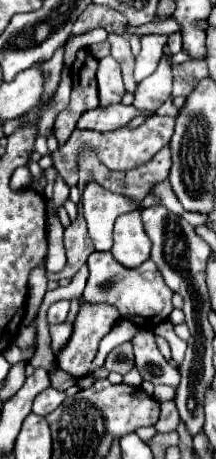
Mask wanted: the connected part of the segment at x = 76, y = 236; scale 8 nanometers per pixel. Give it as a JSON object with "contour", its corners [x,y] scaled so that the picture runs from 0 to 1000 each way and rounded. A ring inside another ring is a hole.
{"contour":[[[375,440],[361,444],[361,471],[347,484],[333,484],[310,501],[301,501],[301,545],[310,545],[310,575],[301,584],[273,595],[213,593],[222,610],[273,614],[282,608],[329,610],[366,584],[403,571],[412,553],[440,549],[431,532],[421,532],[421,519],[403,510],[403,488],[384,471],[384,451]],[[347,497],[347,501],[329,501]]]}

